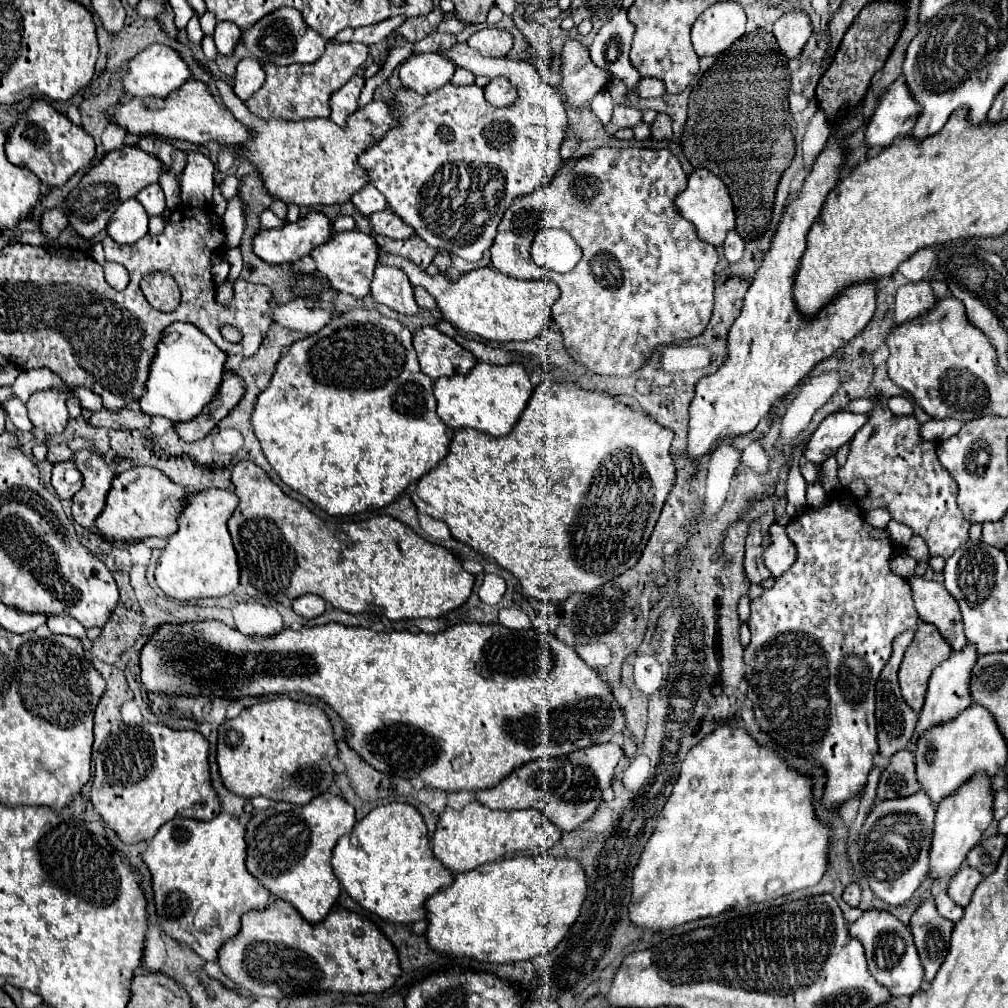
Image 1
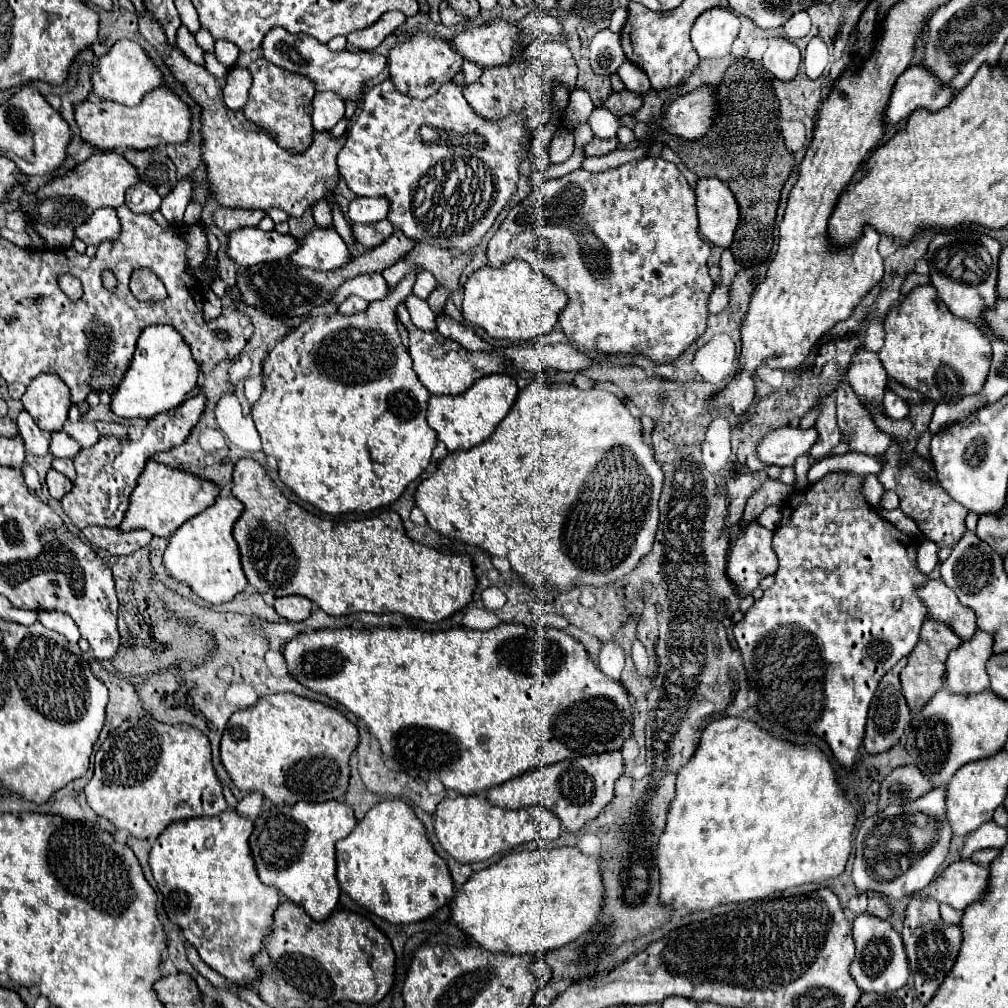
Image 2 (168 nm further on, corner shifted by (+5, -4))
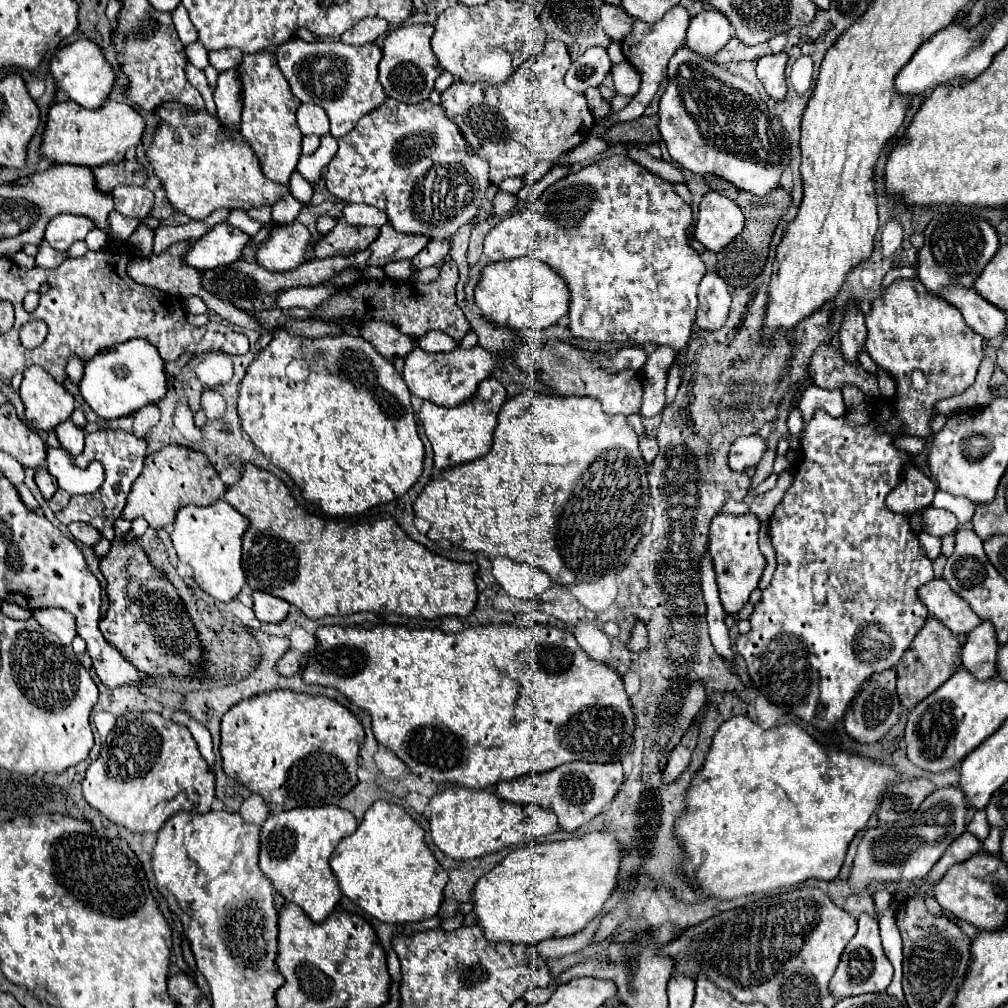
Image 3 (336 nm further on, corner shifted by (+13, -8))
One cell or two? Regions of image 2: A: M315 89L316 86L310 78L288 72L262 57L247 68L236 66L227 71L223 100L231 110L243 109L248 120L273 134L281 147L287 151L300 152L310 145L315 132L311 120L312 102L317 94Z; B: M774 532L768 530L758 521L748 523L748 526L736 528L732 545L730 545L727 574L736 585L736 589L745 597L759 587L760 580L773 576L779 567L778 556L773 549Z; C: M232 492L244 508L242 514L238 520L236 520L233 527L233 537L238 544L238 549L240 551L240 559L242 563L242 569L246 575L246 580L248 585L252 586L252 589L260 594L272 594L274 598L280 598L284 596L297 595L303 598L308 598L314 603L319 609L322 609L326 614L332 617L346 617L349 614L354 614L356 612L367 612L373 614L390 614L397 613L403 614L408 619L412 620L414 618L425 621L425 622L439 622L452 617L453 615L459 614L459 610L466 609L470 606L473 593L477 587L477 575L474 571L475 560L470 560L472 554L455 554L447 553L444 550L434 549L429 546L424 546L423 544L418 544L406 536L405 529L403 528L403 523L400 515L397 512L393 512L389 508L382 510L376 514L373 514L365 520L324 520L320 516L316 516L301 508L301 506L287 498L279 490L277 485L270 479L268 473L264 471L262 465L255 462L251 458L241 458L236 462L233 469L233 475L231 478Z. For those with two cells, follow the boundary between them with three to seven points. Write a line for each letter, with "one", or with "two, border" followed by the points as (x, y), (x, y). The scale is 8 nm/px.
A: two, border (246, 69), (249, 71), (251, 83), (243, 108)
B: one
C: one

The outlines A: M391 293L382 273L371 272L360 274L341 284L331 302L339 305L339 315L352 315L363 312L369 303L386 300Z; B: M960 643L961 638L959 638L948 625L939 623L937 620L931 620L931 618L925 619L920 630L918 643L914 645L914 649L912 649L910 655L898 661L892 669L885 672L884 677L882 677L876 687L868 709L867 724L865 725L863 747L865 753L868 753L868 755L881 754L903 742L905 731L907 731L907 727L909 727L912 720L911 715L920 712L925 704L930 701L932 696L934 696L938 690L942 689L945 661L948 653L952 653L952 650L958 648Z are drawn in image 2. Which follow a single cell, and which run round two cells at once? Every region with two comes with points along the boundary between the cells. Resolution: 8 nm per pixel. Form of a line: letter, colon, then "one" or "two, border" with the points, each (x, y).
A: two, border (368, 303), (359, 295), (353, 294), (348, 295), (339, 305)
B: two, border (906, 658), (906, 663), (901, 668), (898, 679), (907, 708), (911, 714)

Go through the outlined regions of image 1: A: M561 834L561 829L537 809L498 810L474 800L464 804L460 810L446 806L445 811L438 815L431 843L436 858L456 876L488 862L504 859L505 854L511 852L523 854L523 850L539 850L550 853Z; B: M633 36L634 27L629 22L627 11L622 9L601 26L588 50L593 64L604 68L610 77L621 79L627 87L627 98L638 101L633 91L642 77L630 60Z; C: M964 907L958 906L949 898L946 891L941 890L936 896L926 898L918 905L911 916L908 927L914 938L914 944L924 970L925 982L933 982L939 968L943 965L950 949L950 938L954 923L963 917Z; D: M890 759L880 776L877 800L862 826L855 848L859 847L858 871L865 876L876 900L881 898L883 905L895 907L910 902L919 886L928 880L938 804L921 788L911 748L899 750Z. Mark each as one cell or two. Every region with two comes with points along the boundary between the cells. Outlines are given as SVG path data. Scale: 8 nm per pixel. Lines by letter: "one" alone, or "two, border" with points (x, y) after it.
A: one
B: one
C: two, border (934, 897), (933, 900), (938, 912), (953, 923)
D: two, border (921, 790), (903, 797), (877, 800)

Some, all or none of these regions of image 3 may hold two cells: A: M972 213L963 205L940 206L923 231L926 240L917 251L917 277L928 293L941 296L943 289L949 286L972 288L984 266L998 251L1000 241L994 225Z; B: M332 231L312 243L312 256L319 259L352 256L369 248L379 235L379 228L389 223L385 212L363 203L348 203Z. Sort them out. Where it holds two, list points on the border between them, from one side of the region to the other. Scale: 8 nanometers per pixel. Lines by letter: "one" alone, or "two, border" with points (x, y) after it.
A: one
B: two, border (340, 217), (353, 226), (375, 226), (378, 229)

